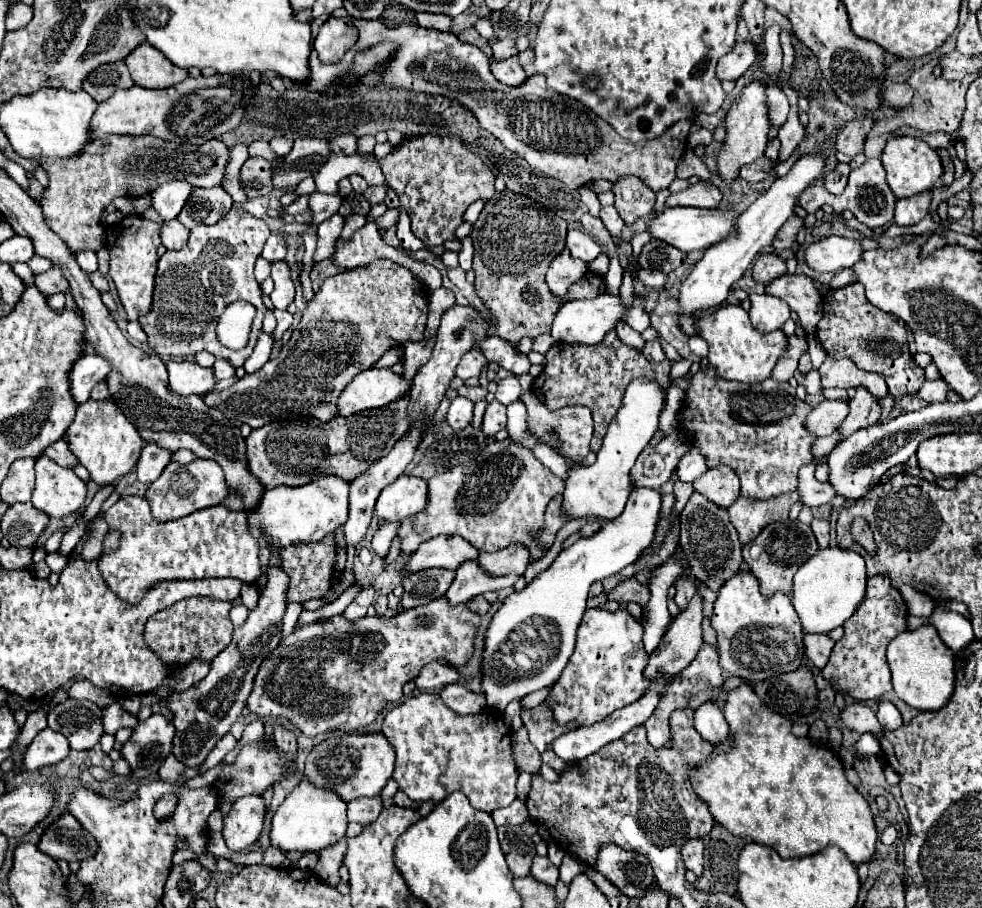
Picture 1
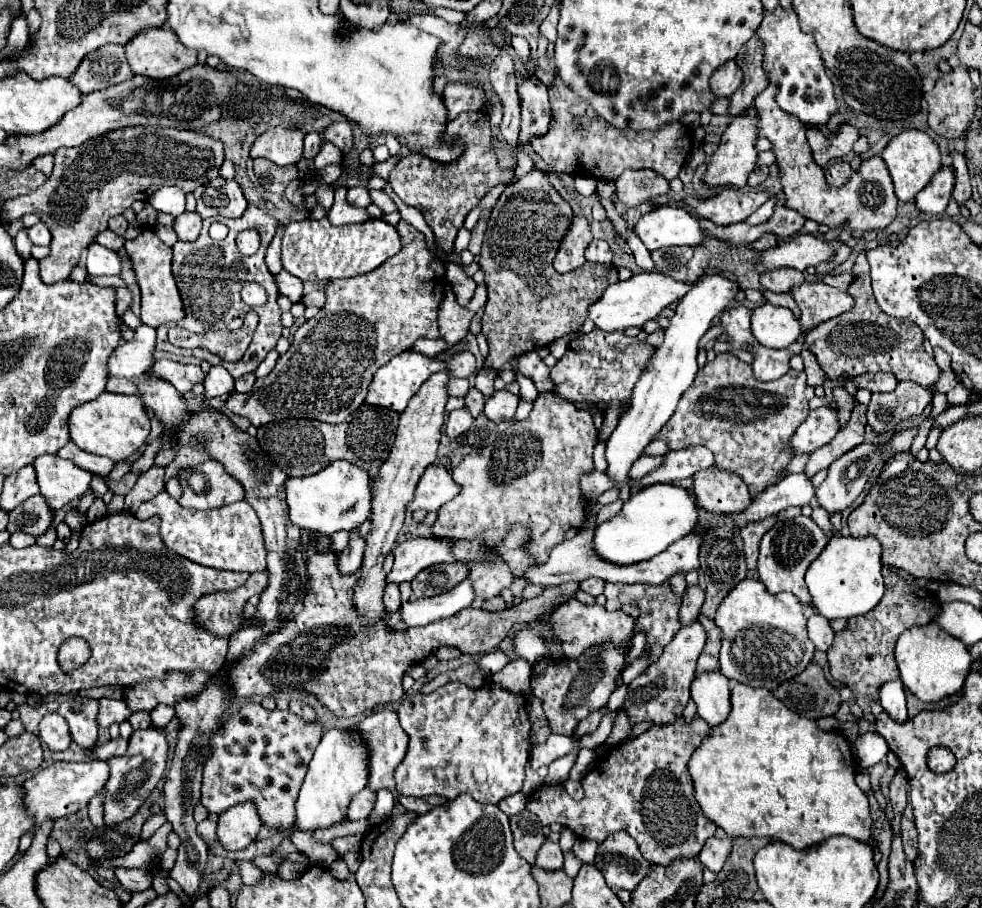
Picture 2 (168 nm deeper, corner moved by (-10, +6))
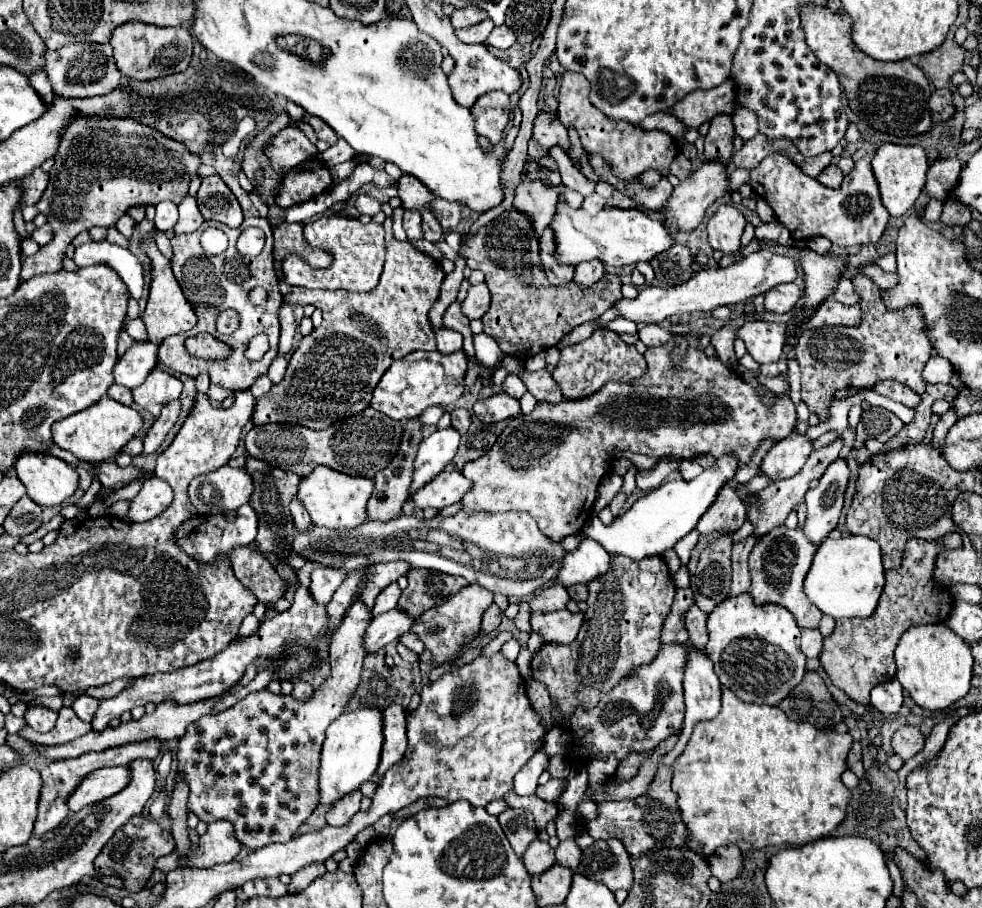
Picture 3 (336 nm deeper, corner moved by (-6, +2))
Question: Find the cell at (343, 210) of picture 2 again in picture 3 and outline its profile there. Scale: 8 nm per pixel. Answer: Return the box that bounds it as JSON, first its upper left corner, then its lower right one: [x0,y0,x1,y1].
[320,138,355,167]

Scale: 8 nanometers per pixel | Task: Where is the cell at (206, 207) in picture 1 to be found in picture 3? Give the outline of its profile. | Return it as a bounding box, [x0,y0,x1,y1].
[196,174,242,228]

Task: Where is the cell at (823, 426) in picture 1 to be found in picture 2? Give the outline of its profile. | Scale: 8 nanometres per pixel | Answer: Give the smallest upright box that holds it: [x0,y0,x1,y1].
[792,406,838,454]

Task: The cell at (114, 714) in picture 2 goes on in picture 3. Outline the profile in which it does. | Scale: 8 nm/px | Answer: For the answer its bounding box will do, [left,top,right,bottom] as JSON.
[72,696,98,722]

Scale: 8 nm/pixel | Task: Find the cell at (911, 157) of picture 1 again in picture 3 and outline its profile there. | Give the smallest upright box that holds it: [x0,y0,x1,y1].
[872,144,926,218]

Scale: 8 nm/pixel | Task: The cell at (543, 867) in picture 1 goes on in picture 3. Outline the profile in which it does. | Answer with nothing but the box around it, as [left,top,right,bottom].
[522,838,556,874]

